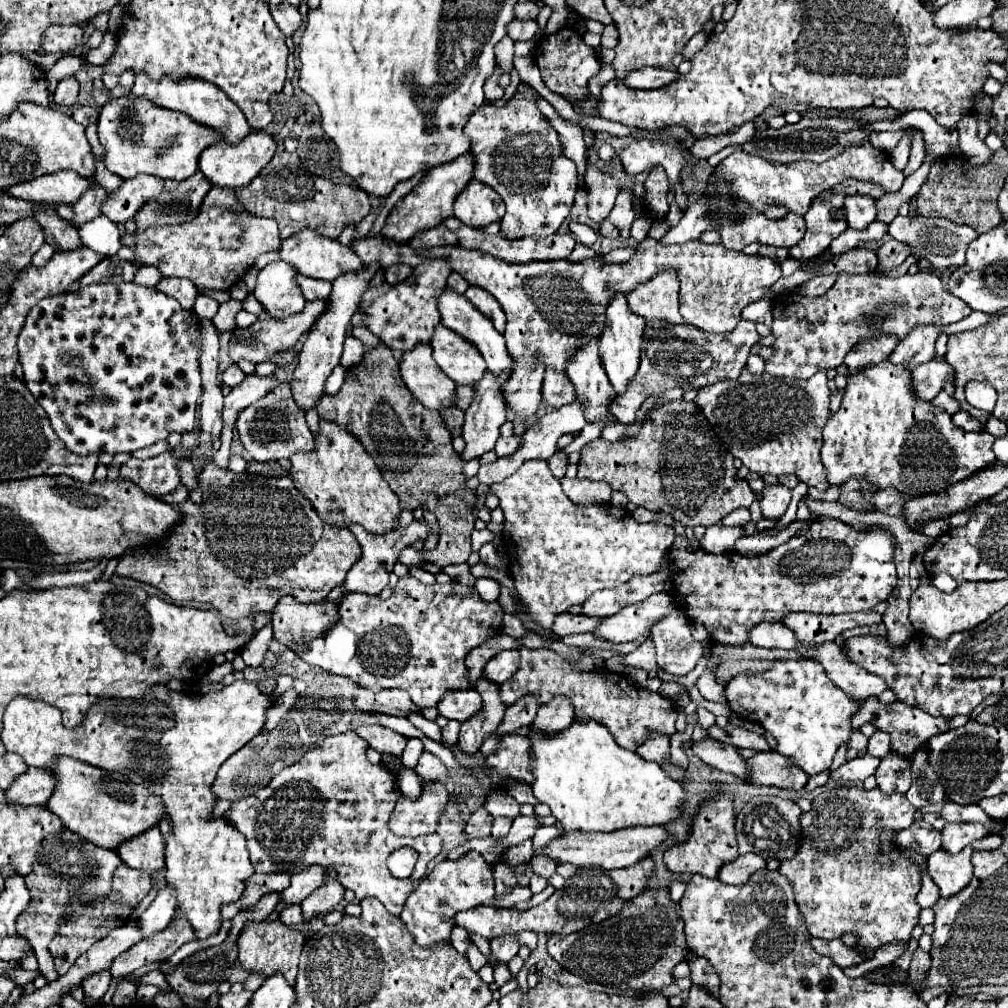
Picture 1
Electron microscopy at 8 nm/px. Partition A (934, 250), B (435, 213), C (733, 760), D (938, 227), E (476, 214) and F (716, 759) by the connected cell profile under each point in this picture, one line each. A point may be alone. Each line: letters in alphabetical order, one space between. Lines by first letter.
A D
B
C F
E

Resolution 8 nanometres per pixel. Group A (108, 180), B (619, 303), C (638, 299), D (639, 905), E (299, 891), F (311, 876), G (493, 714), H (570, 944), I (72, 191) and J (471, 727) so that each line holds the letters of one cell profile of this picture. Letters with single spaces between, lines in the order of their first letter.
A
B
C
D H
E F
G J
I

